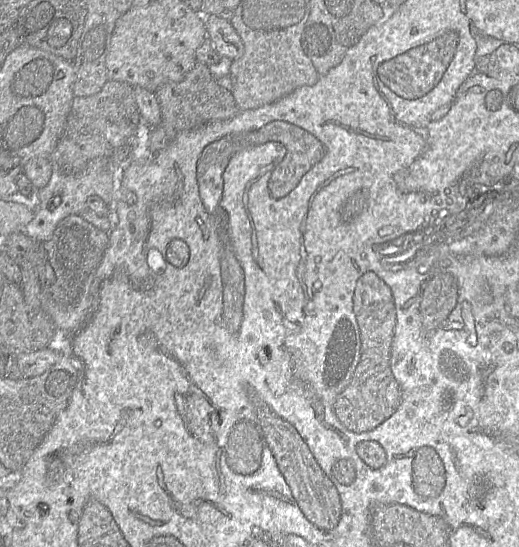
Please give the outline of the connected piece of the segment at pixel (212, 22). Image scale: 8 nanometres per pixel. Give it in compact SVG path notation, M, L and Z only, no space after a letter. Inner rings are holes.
M228 16L204 17L207 36L221 57L235 60L244 53L243 42L229 21Z

